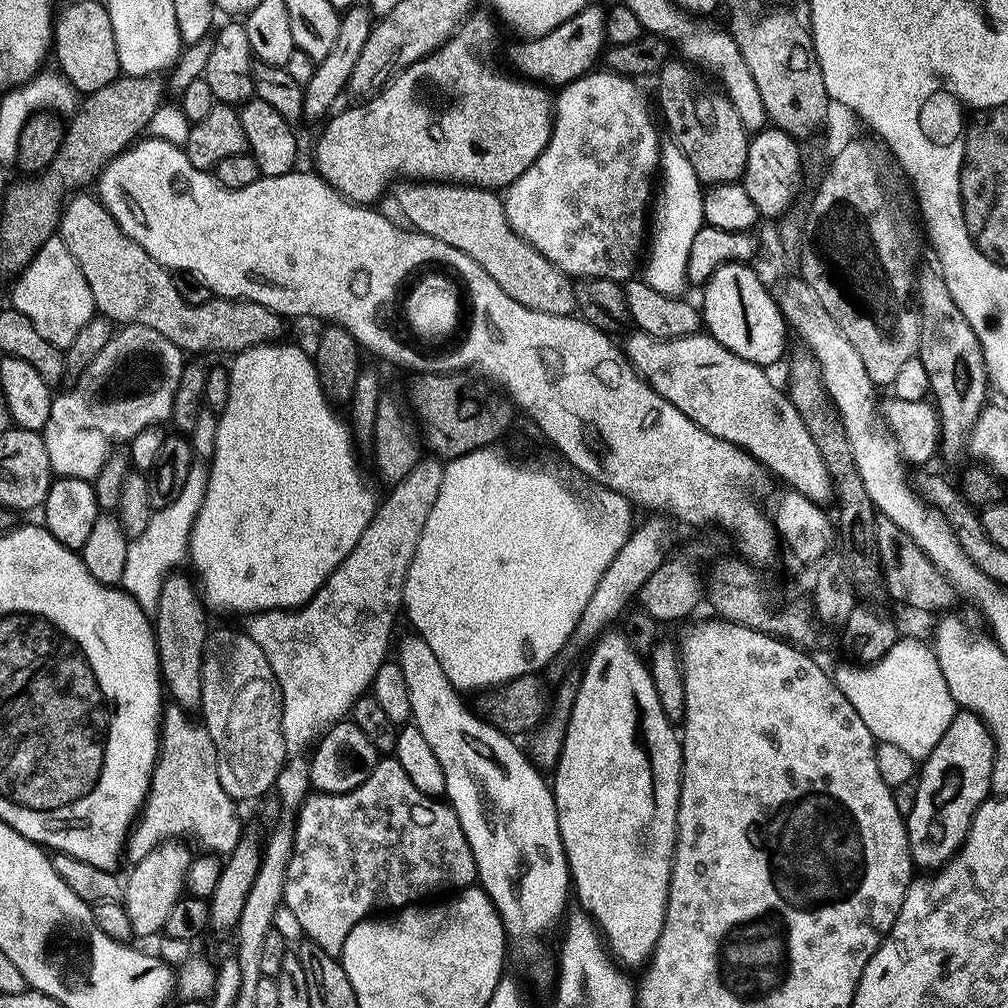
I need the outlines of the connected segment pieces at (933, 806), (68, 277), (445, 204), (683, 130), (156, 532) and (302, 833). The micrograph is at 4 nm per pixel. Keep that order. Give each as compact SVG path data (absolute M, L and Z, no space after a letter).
M957 711L933 752L923 759L914 784L914 810L910 810L906 823L908 849L917 869L939 870L960 851L978 806L992 792L995 757L996 743L983 720L973 712Z
M58 234L50 237L42 246L42 250L38 250L38 254L34 254L32 261L24 267L19 276L15 277L13 284L16 285L12 288L11 307L26 314L26 318L30 318L30 322L34 322L34 330L38 330L38 334L42 334L42 338L46 338L46 342L50 342L61 350L66 350L70 346L70 342L74 342L78 330L82 330L82 326L86 326L86 322L90 322L93 316L97 315L94 294L90 294L90 286L86 283L82 270L78 270L78 262L74 262L70 250L66 250L66 242L62 242L62 238Z
M404 182L399 187L396 204L412 223L409 225L474 258L514 302L542 314L570 316L576 312L573 281L512 229L504 213L503 199L495 191L447 182Z
M680 58L668 59L655 80L660 112L672 135L669 136L671 143L686 154L686 162L694 166L694 174L698 174L701 185L737 183L744 174L750 133L742 126L726 94L705 73Z
M193 461L186 483L178 498L168 507L153 511L146 530L129 541L126 554L126 567L123 571L121 587L129 596L135 598L140 608L150 618L155 617L158 597L162 592L165 578L177 568L178 563L187 557L189 534L192 533L208 485L208 468L201 461Z
M380 758L373 772L352 792L316 792L301 805L296 815L296 833L284 879L282 904L298 918L303 935L336 958L350 930L373 914L463 892L477 880L470 842L466 842L466 834L451 804L418 790L396 758Z

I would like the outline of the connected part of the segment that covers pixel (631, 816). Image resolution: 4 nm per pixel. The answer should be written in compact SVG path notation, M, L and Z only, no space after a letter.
M609 630L597 638L587 653L588 662L583 665L584 677L581 686L578 687L578 696L574 701L569 724L566 726L565 741L562 742L561 754L557 759L554 771L550 776L552 797L556 803L556 817L558 818L558 830L562 838L564 853L568 859L568 874L574 896L578 899L579 907L589 916L596 925L605 948L608 949L617 965L625 969L643 969L652 957L654 946L662 934L664 915L666 914L666 902L668 901L668 883L672 873L672 859L676 853L676 823L678 822L678 802L680 801L680 770L682 767L682 744L678 739L678 732L662 712L661 703L658 702L657 691L654 688L649 665L642 659L641 653L633 648L627 635L623 631Z

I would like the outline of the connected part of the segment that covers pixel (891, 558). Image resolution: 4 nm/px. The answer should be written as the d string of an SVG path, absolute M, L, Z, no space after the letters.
M880 518L874 524L874 551L880 561L882 588L892 600L900 604L909 604L920 612L943 613L952 604L954 591L943 573L925 556L914 541L905 538L891 521Z

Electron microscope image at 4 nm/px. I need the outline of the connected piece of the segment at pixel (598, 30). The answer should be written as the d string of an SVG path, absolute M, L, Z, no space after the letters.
M589 4L572 19L564 22L544 36L525 39L525 44L516 44L512 48L512 64L517 73L529 82L541 86L563 86L590 72L601 57L606 44L606 12L602 7Z

